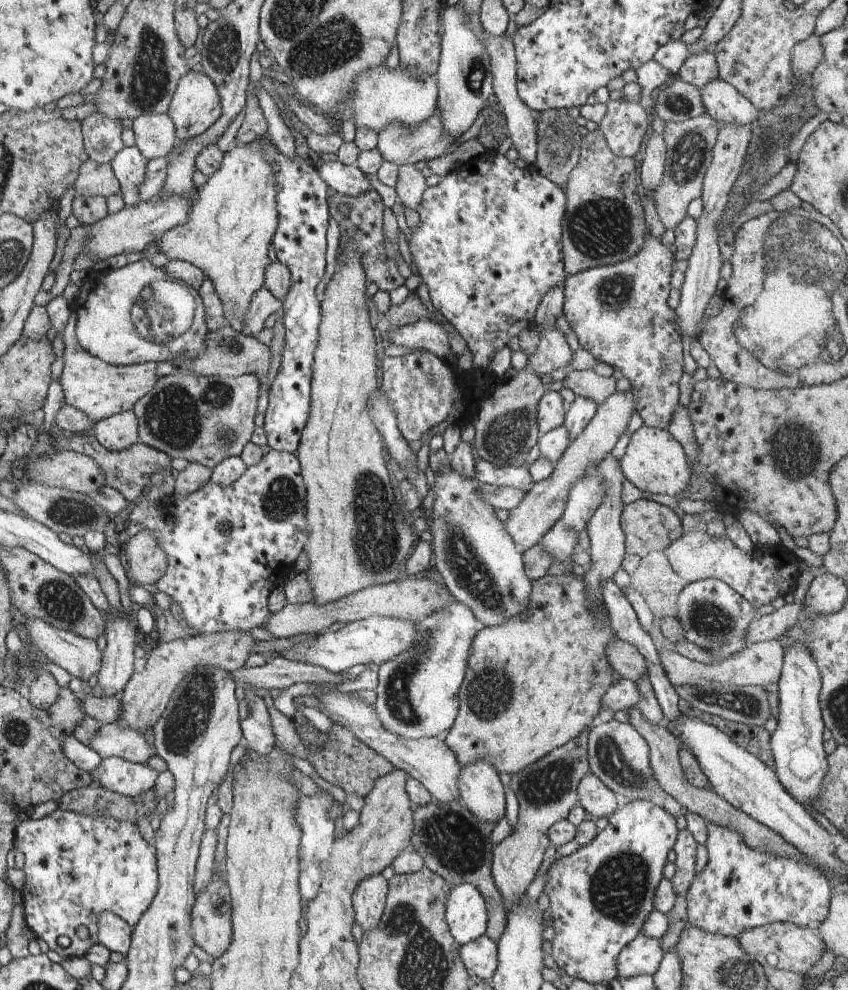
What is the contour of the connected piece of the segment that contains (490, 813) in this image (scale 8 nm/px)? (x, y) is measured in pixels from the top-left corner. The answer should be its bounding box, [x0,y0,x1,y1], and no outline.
[459,760,505,824]

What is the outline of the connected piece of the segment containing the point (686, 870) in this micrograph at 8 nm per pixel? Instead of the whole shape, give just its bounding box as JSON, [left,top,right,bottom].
[670,829,696,897]

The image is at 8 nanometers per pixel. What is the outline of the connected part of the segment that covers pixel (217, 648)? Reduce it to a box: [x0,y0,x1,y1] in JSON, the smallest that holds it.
[114,631,256,732]

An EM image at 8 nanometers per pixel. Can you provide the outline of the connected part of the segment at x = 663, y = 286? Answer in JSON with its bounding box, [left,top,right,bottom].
[561,232,683,429]

